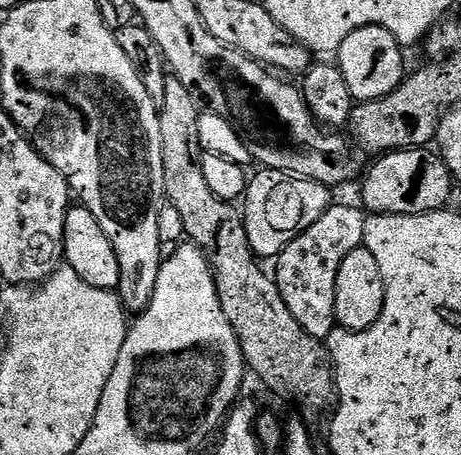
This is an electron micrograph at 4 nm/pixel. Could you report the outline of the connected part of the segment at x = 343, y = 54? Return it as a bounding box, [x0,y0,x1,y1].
[335,26,407,102]

